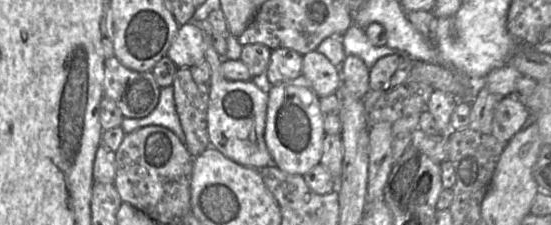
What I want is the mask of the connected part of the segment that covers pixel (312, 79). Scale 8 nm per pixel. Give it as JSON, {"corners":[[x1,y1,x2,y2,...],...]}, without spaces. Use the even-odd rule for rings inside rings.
{"corners":[[317,51,303,55,302,75,310,82,319,98,335,94,342,84,342,75,339,67,331,64,327,57]]}

